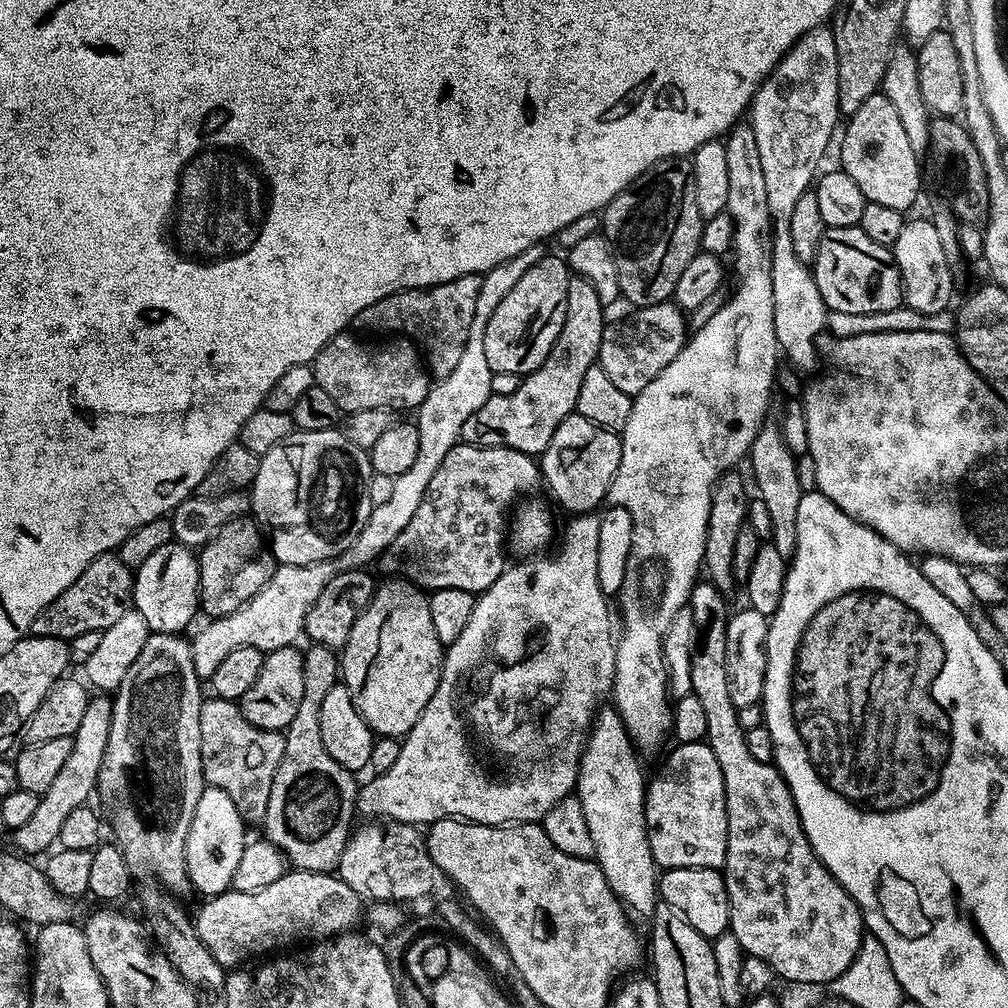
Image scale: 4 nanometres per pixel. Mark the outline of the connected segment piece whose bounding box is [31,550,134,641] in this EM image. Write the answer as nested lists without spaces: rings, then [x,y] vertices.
[[[109,550],[94,558],[82,574],[50,606],[46,606],[34,618],[31,635],[58,638],[59,640],[73,640],[78,634],[87,632],[101,633],[105,628],[114,626],[122,614],[126,614],[133,607],[132,581],[133,569],[122,562],[122,558],[115,551]]]

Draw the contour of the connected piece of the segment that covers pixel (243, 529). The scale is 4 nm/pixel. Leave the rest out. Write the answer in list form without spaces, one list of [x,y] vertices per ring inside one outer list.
[[[241,518],[228,521],[219,529],[207,544],[199,549],[200,562],[200,608],[205,617],[215,618],[234,614],[274,574],[278,561],[266,543],[261,525],[252,518]]]

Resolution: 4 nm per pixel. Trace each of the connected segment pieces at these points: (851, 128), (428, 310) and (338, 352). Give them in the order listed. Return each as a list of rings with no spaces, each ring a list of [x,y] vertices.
[[[883,94],[866,98],[853,116],[847,117],[848,129],[840,144],[842,171],[858,182],[865,201],[878,206],[894,206],[904,212],[920,196],[920,165],[916,158],[901,119],[893,103]]]
[[[480,276],[454,278],[445,284],[435,284],[433,288],[408,288],[366,306],[366,310],[356,315],[354,324],[368,332],[392,332],[388,334],[403,333],[400,331],[405,328],[409,332],[405,333],[422,349],[431,375],[441,380],[454,371],[454,366],[462,359],[462,350],[466,350],[479,289]]]
[[[345,330],[326,342],[310,365],[316,385],[338,402],[341,413],[375,408],[419,409],[430,387],[430,372],[417,345],[408,338],[392,338],[389,344],[371,344],[350,333]]]

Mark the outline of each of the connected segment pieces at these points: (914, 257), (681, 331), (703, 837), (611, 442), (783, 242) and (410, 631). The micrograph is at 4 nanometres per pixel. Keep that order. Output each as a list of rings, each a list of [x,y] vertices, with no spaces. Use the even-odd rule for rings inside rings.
[[[907,219],[898,242],[891,246],[892,256],[904,283],[904,304],[918,314],[934,315],[949,311],[952,300],[952,264],[948,252],[942,250],[942,242],[931,219]],[[952,263],[952,264],[951,264]]]
[[[635,311],[625,315],[623,318],[616,318],[611,322],[605,323],[598,361],[602,366],[602,370],[606,370],[606,374],[613,380],[614,386],[618,386],[618,390],[623,390],[627,396],[633,398],[642,390],[646,390],[646,386],[650,386],[650,382],[654,382],[654,378],[658,373],[666,370],[666,366],[670,366],[670,362],[674,362],[674,358],[678,358],[678,354],[684,349],[690,335],[687,319],[680,323],[680,328],[676,332],[676,318],[674,318],[672,320],[672,324],[674,324],[672,326],[674,328],[672,340],[670,338],[662,338],[658,334],[642,332],[640,336],[636,334],[628,342],[628,328],[624,332],[616,330],[616,328],[622,328],[624,321],[630,322],[630,328],[634,328],[634,318],[638,318],[638,313]]]
[[[706,742],[676,744],[664,760],[656,781],[644,793],[644,817],[650,854],[657,869],[723,869],[728,845],[728,811],[722,766]]]
[[[578,414],[568,416],[554,430],[554,438],[546,446],[542,454],[542,480],[552,491],[552,496],[568,511],[568,514],[588,514],[600,503],[605,503],[608,495],[608,487],[612,485],[612,480],[618,470],[618,462],[622,458],[622,446],[620,445],[621,437],[617,433],[606,430]]]
[[[817,26],[794,44],[776,63],[775,70],[764,77],[750,105],[750,123],[754,130],[754,138],[758,142],[758,158],[762,158],[762,178],[766,178],[766,206],[772,219],[771,294],[774,298],[776,342],[783,355],[785,352],[794,364],[792,366],[801,373],[817,371],[818,341],[825,331],[829,311],[824,307],[824,299],[812,276],[811,267],[798,258],[794,251],[794,242],[790,239],[790,218],[794,215],[794,205],[798,198],[802,198],[802,194],[813,187],[814,177],[817,175],[816,167],[819,166],[820,159],[823,158],[824,151],[832,140],[836,120],[840,119],[838,54],[834,50],[834,34],[831,27]]]
[[[388,578],[385,584],[377,587],[376,593],[362,610],[350,630],[350,638],[345,642],[340,656],[342,682],[354,698],[358,714],[372,727],[377,737],[394,736],[403,738],[420,720],[422,710],[430,702],[440,681],[440,671],[444,668],[445,645],[441,644],[438,634],[434,634],[434,622],[430,618],[428,596],[415,584],[403,578]]]

